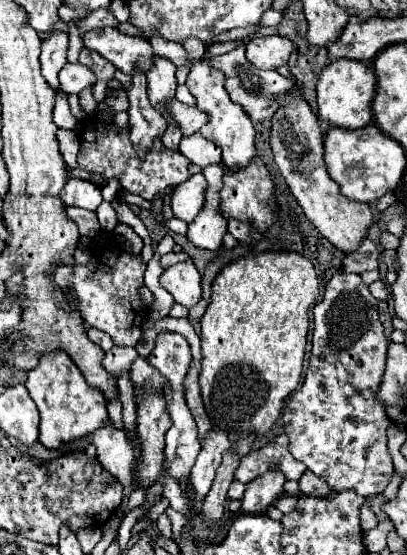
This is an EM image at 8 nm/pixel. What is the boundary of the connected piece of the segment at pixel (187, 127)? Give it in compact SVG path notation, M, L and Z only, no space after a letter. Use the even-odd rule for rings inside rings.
M172 100L168 108L170 108L172 116L176 118L176 122L182 130L182 136L192 136L206 124L206 116L202 112L198 112L198 108L188 108L178 100Z

